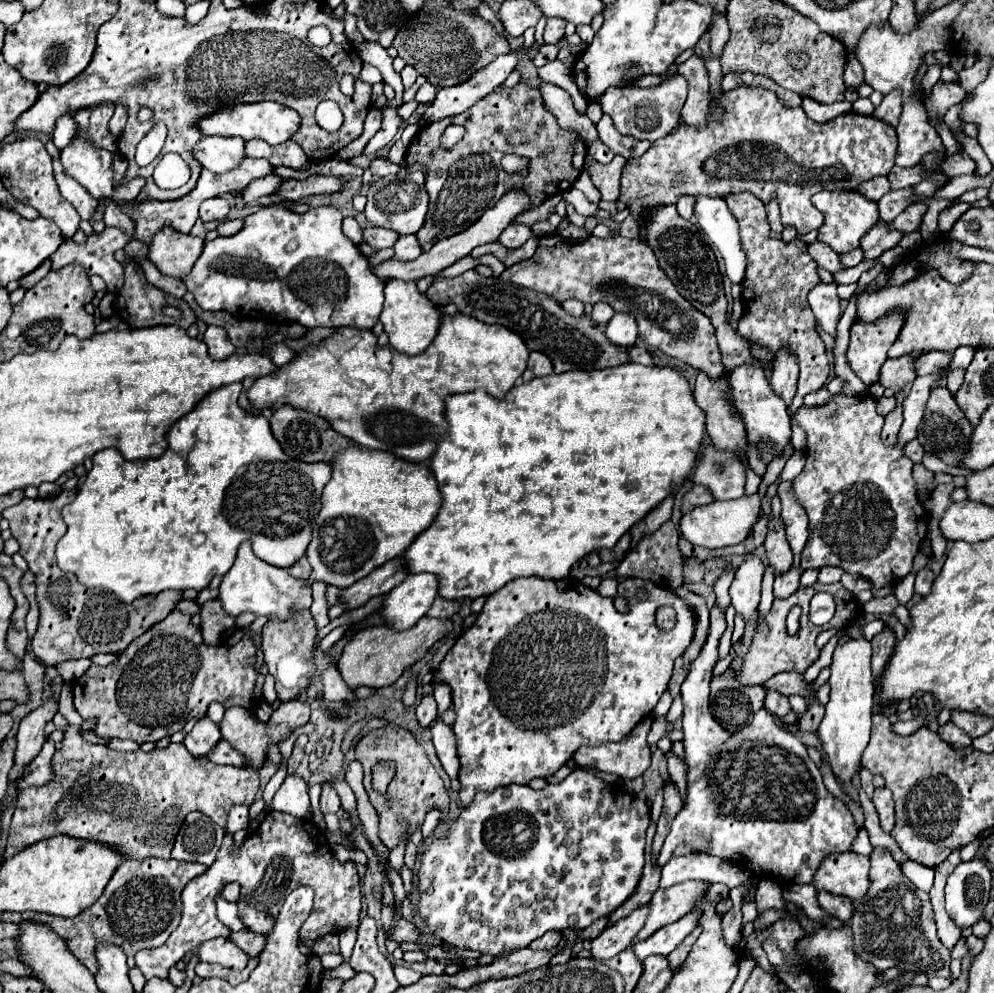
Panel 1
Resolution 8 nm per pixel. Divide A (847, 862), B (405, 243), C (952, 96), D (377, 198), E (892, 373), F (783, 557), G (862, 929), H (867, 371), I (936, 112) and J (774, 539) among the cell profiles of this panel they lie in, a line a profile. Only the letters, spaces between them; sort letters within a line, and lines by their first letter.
A
B
C I
D
E
F J
G
H

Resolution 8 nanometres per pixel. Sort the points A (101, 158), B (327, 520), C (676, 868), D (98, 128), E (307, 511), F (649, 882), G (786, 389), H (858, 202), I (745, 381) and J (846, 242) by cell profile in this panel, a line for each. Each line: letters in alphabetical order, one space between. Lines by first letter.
A
B
C
D
E
F
G
H J
I

